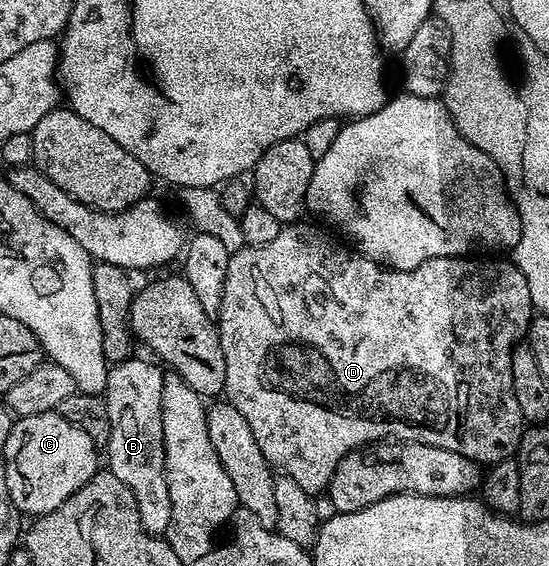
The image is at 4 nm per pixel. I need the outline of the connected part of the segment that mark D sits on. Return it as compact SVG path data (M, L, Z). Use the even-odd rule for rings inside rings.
M284 224L277 239L272 239L268 245L247 245L231 254L217 318L221 351L225 355L226 400L237 407L241 415L245 415L253 431L253 439L257 439L257 447L261 447L261 455L265 455L268 465L282 476L296 481L306 493L319 495L331 484L333 471L337 471L337 463L341 463L345 455L354 449L388 439L445 447L445 451L465 455L483 467L514 458L519 452L525 422L521 406L517 404L517 395L513 395L513 351L526 338L533 316L529 283L525 283L525 275L521 275L514 260L491 261L495 259L480 259L475 255L434 257L416 269L393 270L378 265L362 253L356 253L354 248L348 247L330 232L322 233L311 225L303 224Z

